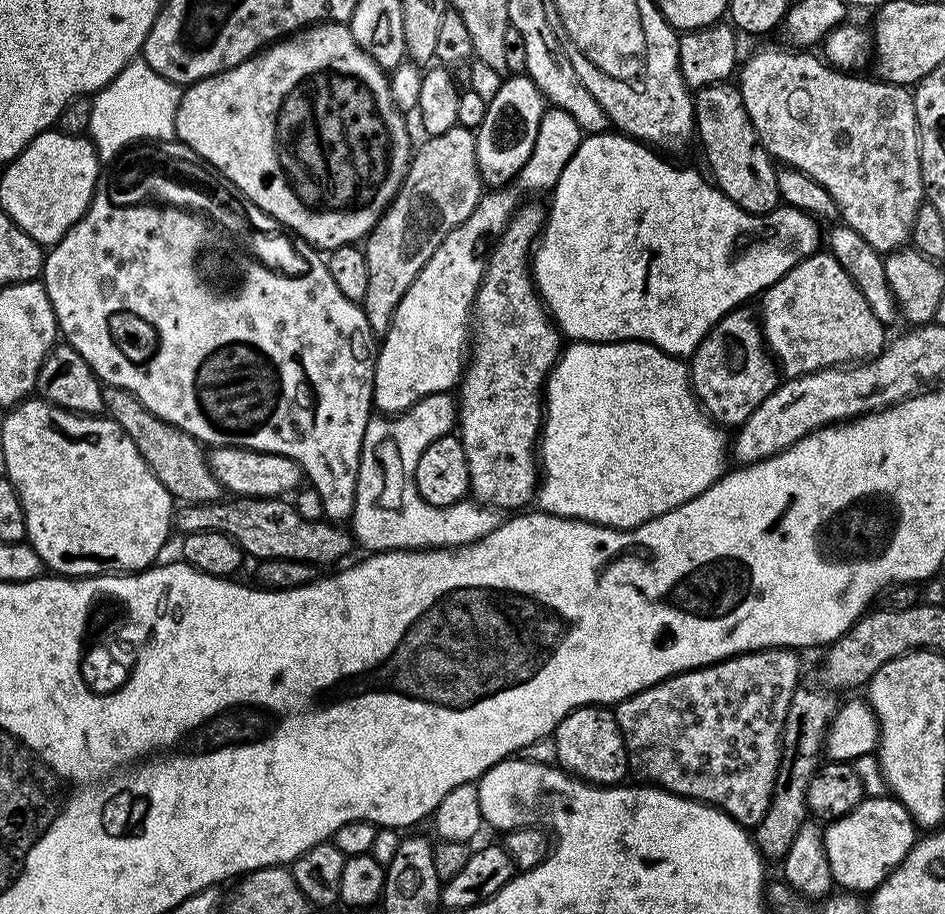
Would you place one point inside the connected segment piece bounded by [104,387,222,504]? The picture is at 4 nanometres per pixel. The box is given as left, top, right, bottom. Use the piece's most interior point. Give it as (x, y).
(179, 461)

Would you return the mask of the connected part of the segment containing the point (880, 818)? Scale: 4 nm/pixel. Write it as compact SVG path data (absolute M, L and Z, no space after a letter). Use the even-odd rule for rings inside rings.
M891 795L865 798L857 808L823 829L824 853L830 862L830 874L841 889L871 894L901 862L918 839L912 815Z

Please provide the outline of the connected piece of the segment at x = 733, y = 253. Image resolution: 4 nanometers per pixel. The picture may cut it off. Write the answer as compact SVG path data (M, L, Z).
M612 130L585 135L574 158L566 162L562 178L558 178L550 193L552 205L547 205L544 230L540 233L530 257L532 283L535 284L536 293L540 295L544 307L548 309L552 323L569 341L614 344L621 340L643 340L644 343L652 344L672 356L688 358L696 351L702 338L706 338L709 330L715 324L721 323L729 312L736 311L751 296L759 297L771 284L781 280L791 268L798 266L798 262L802 262L807 256L813 256L822 244L821 225L802 210L787 206L773 207L764 216L751 216L746 210L730 202L730 198L726 198L726 194L722 194L707 179L704 181L694 169L675 168L652 152L655 151L639 139L617 134Z

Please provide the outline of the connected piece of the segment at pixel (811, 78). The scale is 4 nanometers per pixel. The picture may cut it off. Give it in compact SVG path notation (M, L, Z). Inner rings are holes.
M764 48L754 53L745 64L743 61L738 72L742 102L760 144L773 161L800 170L826 186L830 198L840 207L843 223L858 230L876 252L887 254L905 247L912 238L915 216L926 200L913 93L902 84L889 84L879 78L867 80L864 74L837 70L819 55L812 56L816 54L811 51L784 48Z

